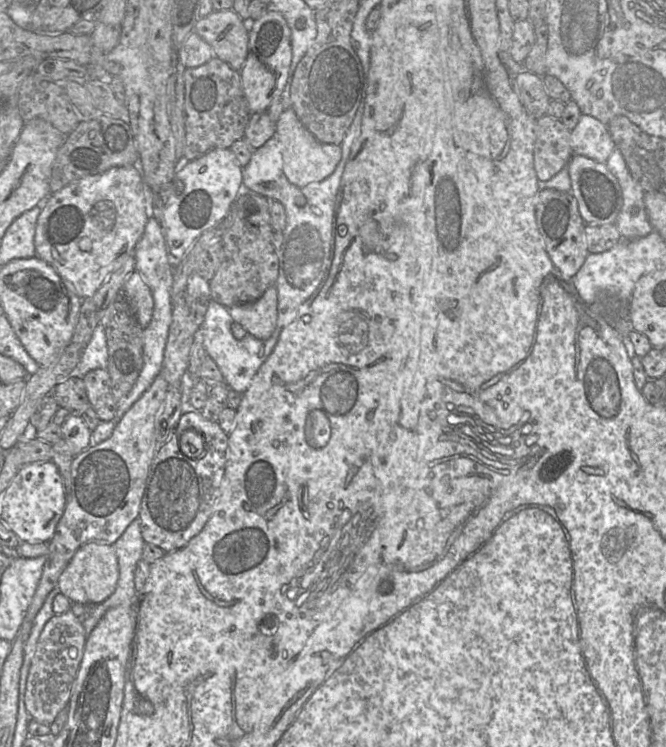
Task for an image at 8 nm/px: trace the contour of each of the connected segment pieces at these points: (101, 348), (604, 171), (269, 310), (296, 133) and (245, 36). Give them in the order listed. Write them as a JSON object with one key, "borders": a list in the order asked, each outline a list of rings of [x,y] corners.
{"borders":[[[[101,323],[94,329],[92,337],[85,346],[81,359],[73,372],[72,377],[83,378],[88,372],[95,369],[108,368],[108,347],[104,327]]],[[[572,155],[567,164],[567,171],[571,182],[570,193],[577,201],[579,213],[585,224],[614,224],[622,206],[621,189],[606,163],[599,163],[581,155]]],[[[269,287],[256,301],[228,308],[232,320],[259,340],[268,339],[277,325],[277,289]]],[[[291,107],[284,109],[276,121],[275,136],[281,144],[284,174],[288,181],[297,187],[305,187],[326,179],[341,160],[341,146],[319,142],[302,124]]],[[[233,10],[213,11],[194,26],[197,33],[213,49],[214,56],[239,71],[248,54],[249,31]]]]}

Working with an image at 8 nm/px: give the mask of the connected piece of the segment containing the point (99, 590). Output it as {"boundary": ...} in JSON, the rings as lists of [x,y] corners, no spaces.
{"boundary":[[[87,543],[76,551],[61,573],[56,588],[72,603],[99,604],[114,593],[118,579],[118,559],[113,546]]]}

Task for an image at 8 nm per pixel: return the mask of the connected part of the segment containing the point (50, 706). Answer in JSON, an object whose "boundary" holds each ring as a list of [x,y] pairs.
{"boundary":[[[72,609],[63,614],[55,614],[45,624],[31,661],[24,696],[26,710],[33,720],[50,725],[67,708],[87,636],[83,620]]]}

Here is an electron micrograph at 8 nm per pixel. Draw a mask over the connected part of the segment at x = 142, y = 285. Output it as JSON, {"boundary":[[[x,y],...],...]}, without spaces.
{"boundary":[[[134,271],[128,276],[122,294],[129,302],[137,323],[145,329],[152,319],[154,301],[150,288],[139,272]]]}

